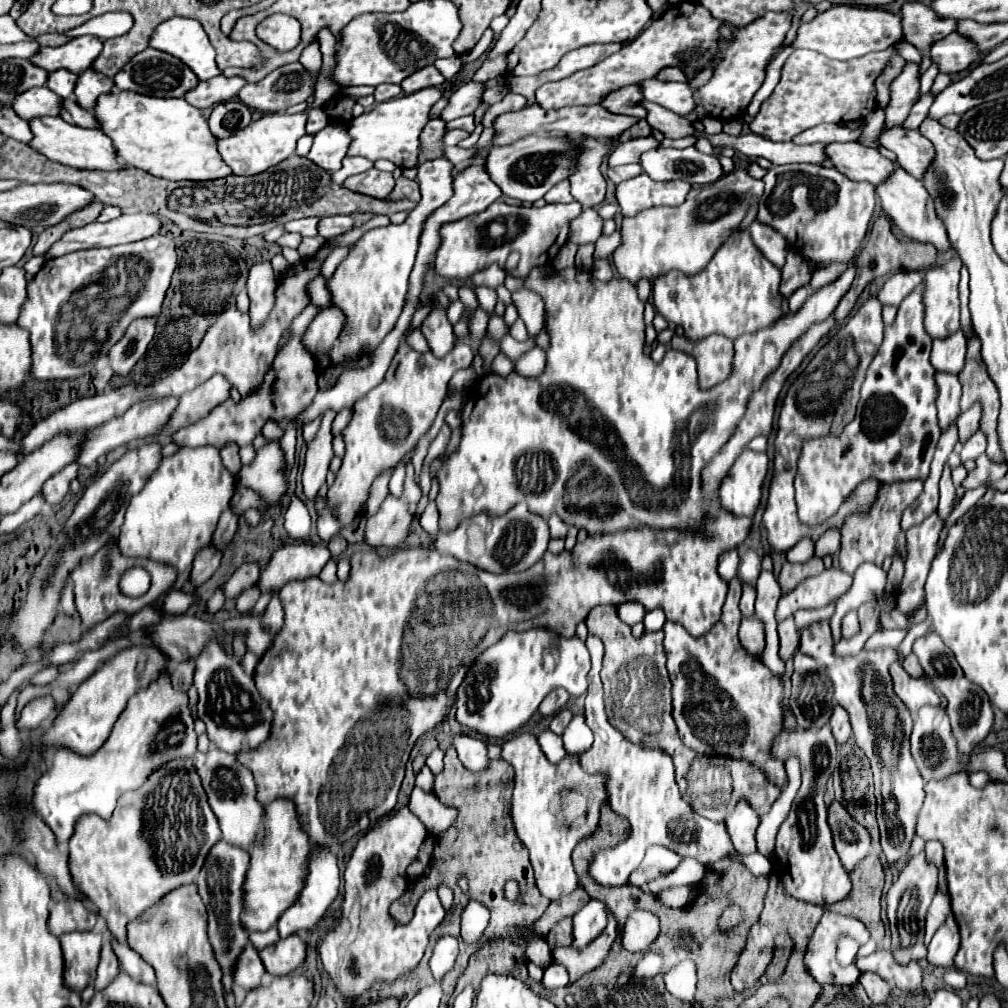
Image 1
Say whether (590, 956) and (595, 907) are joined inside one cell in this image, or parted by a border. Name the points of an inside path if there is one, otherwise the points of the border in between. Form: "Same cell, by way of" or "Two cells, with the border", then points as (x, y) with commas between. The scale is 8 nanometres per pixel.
Two cells, with the border (570, 947), (576, 950), (584, 949), (589, 946), (589, 943), (592, 943), (599, 937), (606, 929), (606, 924), (608, 923), (607, 907)

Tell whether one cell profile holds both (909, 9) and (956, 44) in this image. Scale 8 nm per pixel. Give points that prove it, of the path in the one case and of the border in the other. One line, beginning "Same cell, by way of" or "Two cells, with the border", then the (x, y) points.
Two cells, with the border (932, 64), (928, 54), (930, 46), (935, 41), (943, 40), (947, 35), (956, 32)

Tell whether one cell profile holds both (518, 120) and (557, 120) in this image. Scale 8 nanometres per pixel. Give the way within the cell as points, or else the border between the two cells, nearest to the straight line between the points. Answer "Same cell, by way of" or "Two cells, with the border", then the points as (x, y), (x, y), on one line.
Same cell, by way of (537, 120)

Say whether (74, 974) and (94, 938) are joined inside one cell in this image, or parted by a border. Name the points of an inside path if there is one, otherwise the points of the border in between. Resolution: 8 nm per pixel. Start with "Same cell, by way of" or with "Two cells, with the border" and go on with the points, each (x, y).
Same cell, by way of (74, 967), (81, 951)

